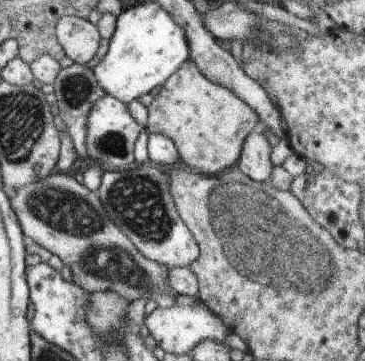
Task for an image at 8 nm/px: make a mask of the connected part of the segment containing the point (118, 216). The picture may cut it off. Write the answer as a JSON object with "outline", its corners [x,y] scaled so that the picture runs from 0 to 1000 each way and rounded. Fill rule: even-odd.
{"outline":[[[367,452],[337,474],[288,471],[263,537],[293,604],[400,717],[452,742],[515,742],[545,709],[537,665],[493,607],[460,529],[455,460]]]}

